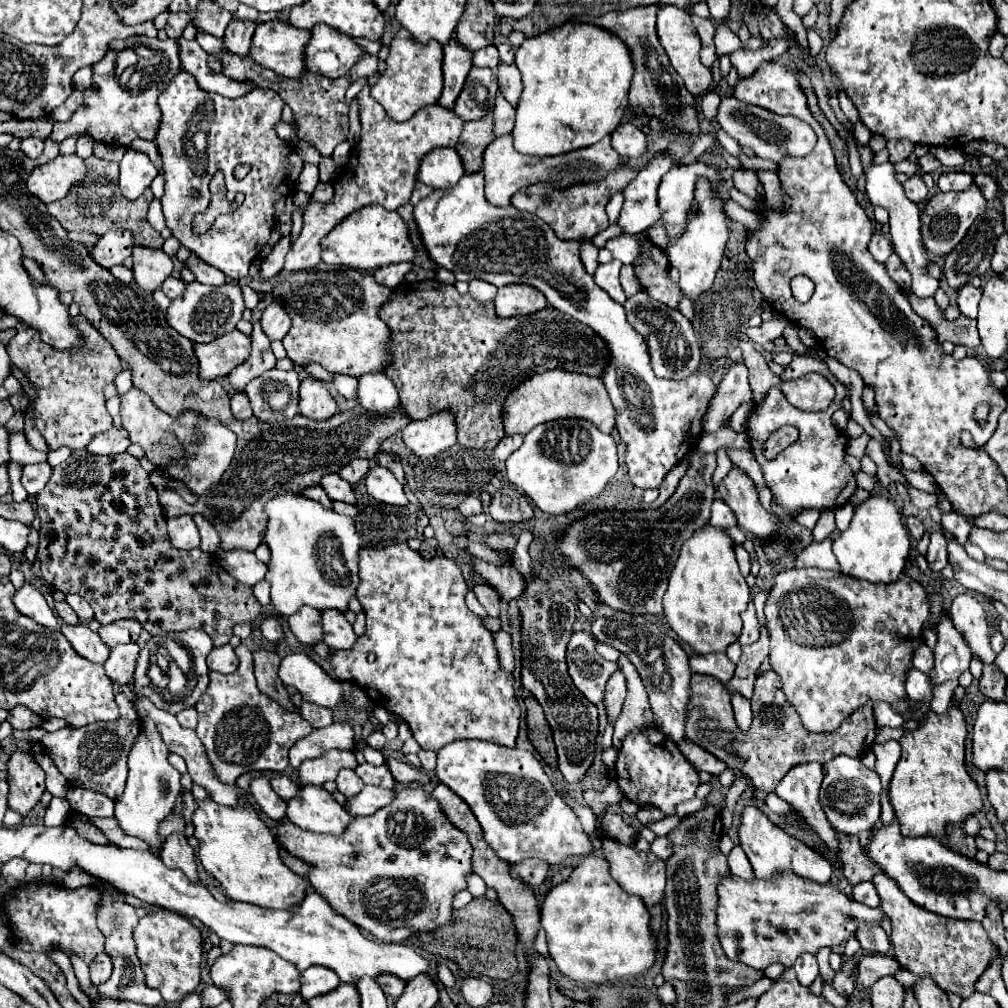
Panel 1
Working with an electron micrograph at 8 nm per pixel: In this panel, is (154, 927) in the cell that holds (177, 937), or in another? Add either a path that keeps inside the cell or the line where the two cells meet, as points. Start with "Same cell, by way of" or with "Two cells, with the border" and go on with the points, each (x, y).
Same cell, by way of (163, 933)

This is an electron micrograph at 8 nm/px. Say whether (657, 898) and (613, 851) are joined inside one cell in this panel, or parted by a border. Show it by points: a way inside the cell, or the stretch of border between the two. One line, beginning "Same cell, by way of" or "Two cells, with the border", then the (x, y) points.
Same cell, by way of (635, 877)

